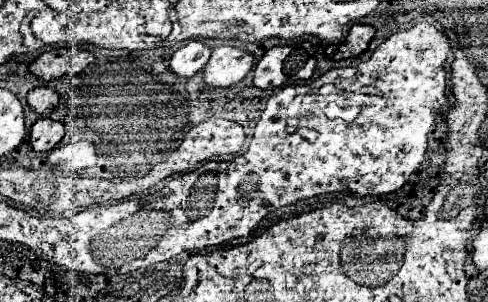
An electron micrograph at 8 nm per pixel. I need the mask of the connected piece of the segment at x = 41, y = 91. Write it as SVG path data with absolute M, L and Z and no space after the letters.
M36 87L36 89L32 89L30 93L28 93L28 105L36 111L36 113L40 113L40 115L44 115L44 117L48 117L50 113L52 113L52 109L58 105L58 101L60 101L60 95L58 95L58 91L56 89L52 89L52 87Z

